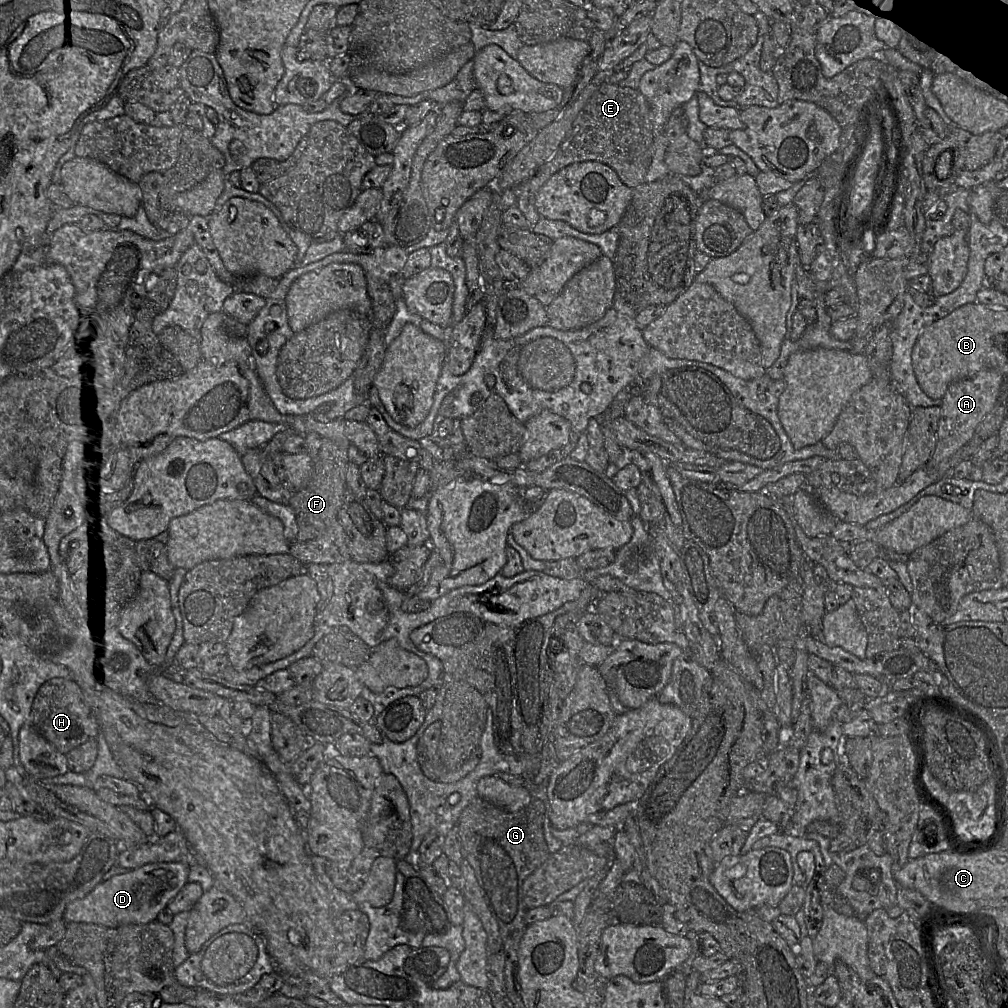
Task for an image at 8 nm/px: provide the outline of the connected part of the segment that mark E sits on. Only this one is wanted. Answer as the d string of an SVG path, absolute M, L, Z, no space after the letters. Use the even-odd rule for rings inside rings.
M602 83L578 113L555 154L532 178L521 184L516 206L527 219L529 227L534 226L541 217L535 208L538 190L553 174L575 162L604 163L615 170L626 186L634 189L646 183L645 175L653 157L653 140L650 105L643 94L638 89Z

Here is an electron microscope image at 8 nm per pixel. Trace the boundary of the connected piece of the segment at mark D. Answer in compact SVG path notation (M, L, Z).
M156 862L116 875L97 884L86 896L67 905L63 920L117 928L129 924L147 924L158 920L158 914L187 883L190 867L181 862Z

